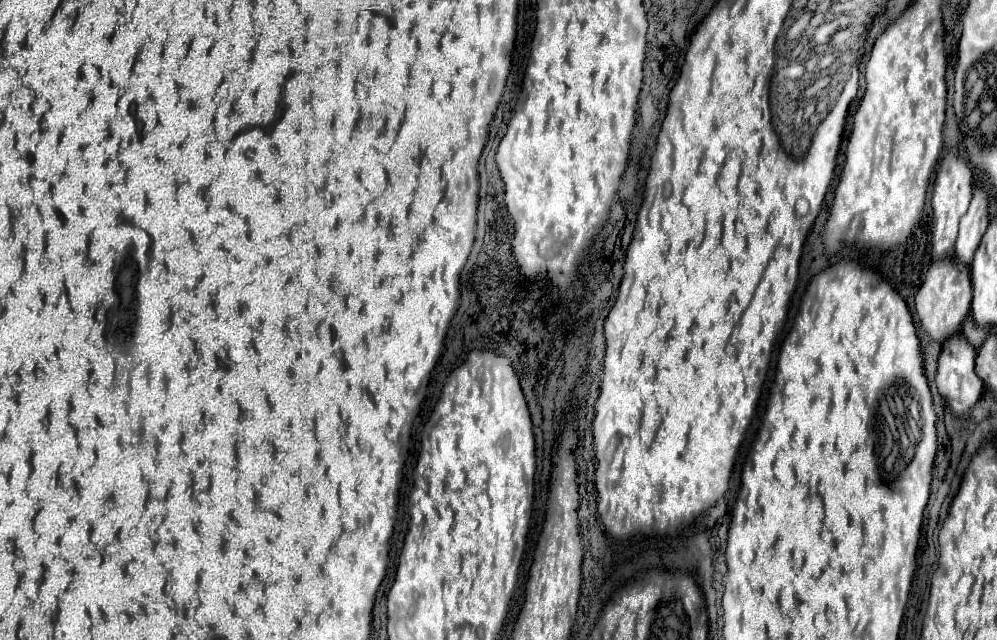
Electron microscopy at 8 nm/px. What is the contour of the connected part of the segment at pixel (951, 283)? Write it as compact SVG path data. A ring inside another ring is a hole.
M955 257L933 261L929 271L925 273L921 289L915 295L915 307L921 327L933 339L933 343L941 345L943 339L947 339L951 333L957 333L961 329L961 323L969 313L969 305L971 305L969 267L961 265Z

